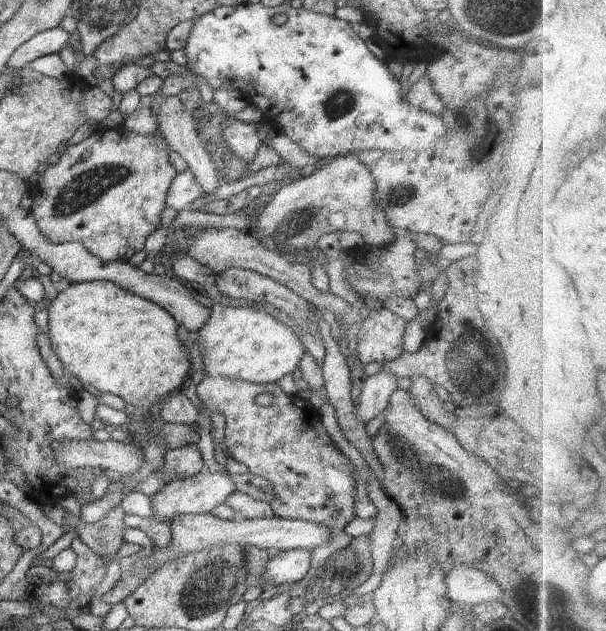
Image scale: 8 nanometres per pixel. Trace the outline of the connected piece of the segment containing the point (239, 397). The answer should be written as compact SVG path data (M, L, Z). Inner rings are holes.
M220 375L205 376L196 379L196 392L209 413L222 413L225 417L225 443L230 457L244 463L250 473L273 484L275 496L270 502L273 512L284 519L317 523L330 529L331 539L315 547L311 553L311 568L322 569L328 566L332 556L350 545L353 539L352 535L344 532L344 527L349 521L355 519L355 477L357 474L353 471L357 468L325 430L318 409L298 395L287 394L277 382L256 384ZM261 393L273 395L275 398L273 404L269 406L256 404L255 397Z

